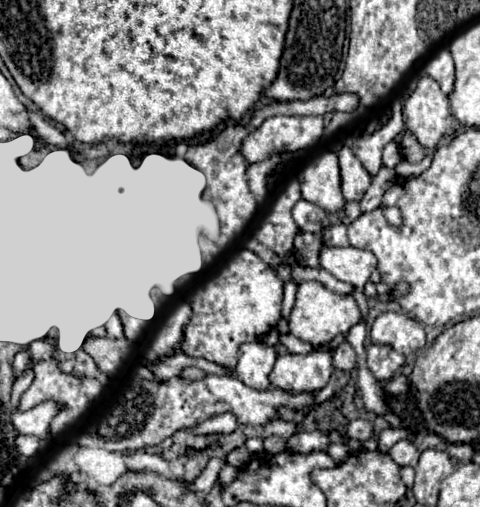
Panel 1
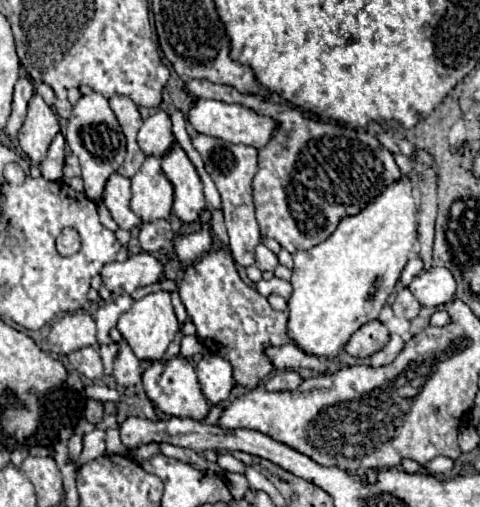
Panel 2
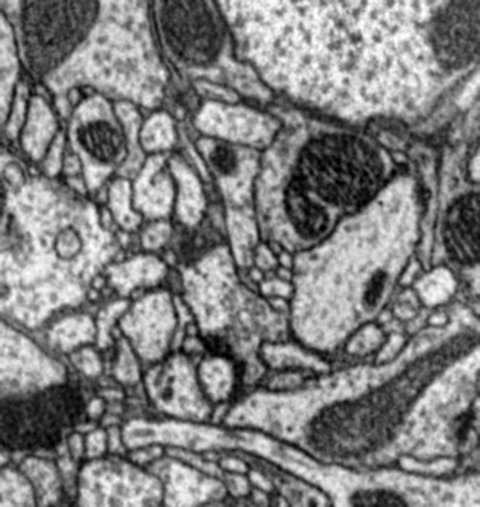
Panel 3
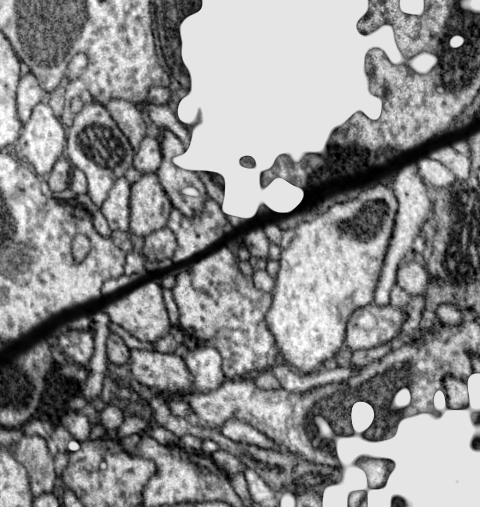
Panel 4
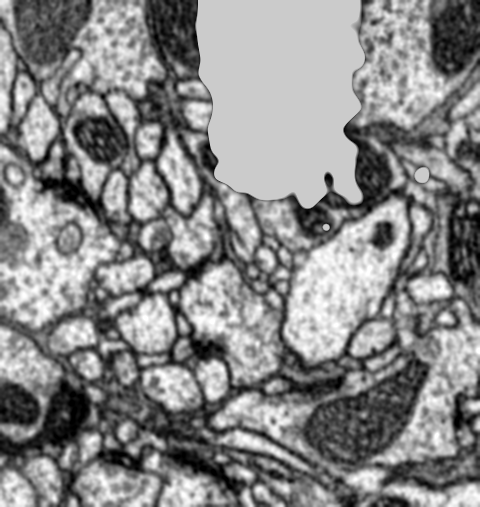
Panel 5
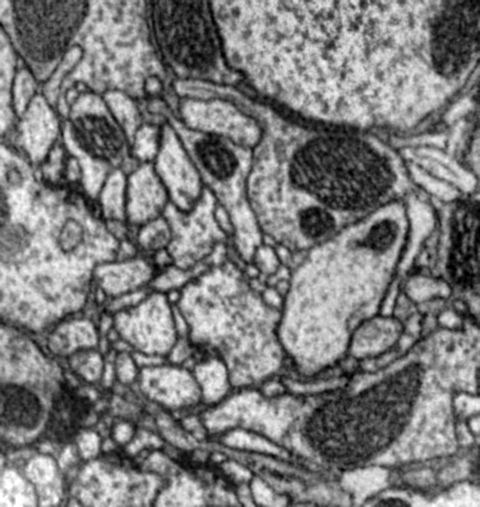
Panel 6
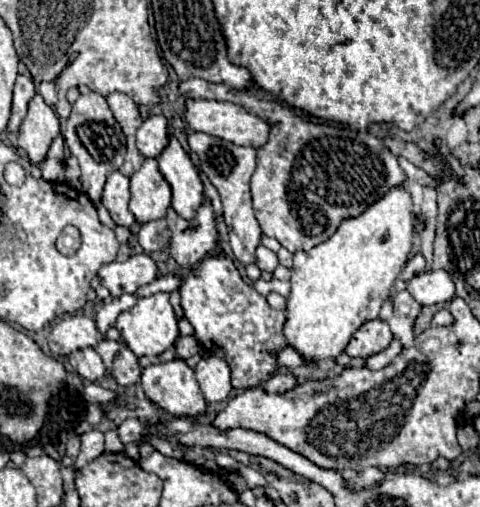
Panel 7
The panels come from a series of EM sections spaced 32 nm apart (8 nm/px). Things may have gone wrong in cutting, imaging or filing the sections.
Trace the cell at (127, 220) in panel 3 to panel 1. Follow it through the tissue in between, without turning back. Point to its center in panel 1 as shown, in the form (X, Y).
(355, 180)

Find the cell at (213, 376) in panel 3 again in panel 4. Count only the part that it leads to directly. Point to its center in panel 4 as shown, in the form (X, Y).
(204, 362)

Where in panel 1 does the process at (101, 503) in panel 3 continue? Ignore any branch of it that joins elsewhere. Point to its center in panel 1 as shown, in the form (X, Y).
(361, 490)

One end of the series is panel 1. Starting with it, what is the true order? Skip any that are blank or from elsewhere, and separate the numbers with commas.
1, 4, 6, 5, 7, 2, 3

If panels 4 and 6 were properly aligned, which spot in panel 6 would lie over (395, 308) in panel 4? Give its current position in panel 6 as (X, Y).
(400, 317)

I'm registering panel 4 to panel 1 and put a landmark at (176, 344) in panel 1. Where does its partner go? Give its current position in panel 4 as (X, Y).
(278, 355)

